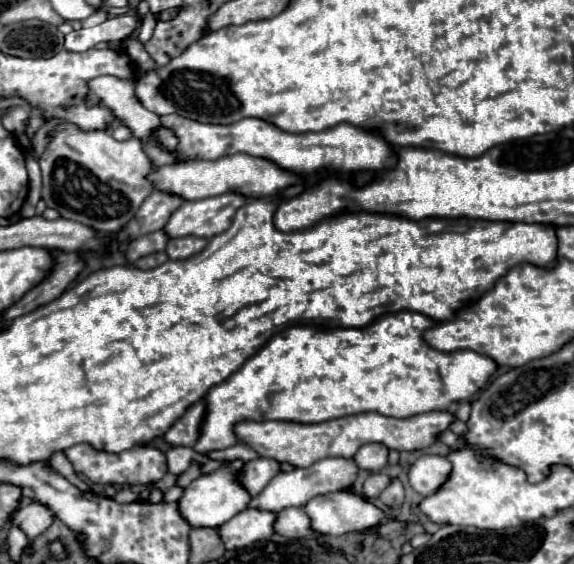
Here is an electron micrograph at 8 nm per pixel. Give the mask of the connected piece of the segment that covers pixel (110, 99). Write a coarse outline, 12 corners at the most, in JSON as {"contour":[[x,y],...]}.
{"contour":[[89,81],[87,103],[109,107],[141,141],[155,135],[165,149],[177,139],[135,99],[133,81]]}

